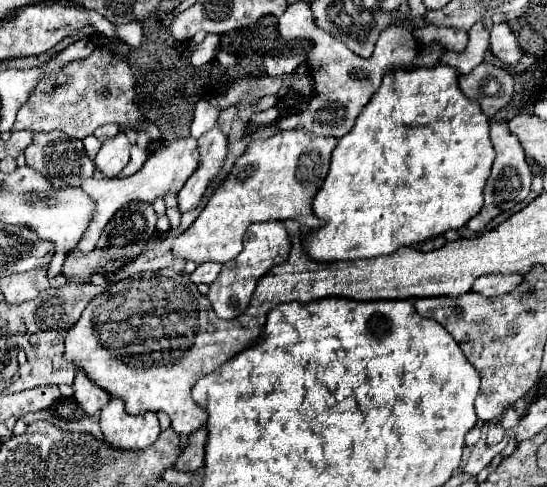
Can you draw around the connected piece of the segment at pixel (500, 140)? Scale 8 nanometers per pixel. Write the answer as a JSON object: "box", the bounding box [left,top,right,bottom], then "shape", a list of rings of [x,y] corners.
{"box":[467,121,531,231],"shape":[[[491,121],[489,123],[489,135],[491,135],[491,141],[493,141],[493,147],[495,147],[495,161],[493,161],[493,171],[487,179],[487,185],[485,185],[485,203],[481,207],[481,211],[467,221],[467,227],[471,231],[481,231],[493,217],[497,217],[501,211],[507,211],[511,207],[515,207],[517,203],[521,203],[527,195],[529,195],[529,187],[531,187],[531,169],[527,165],[527,159],[525,159],[525,151],[521,147],[521,143],[515,139],[515,135],[511,135],[509,127],[505,121]]]}

